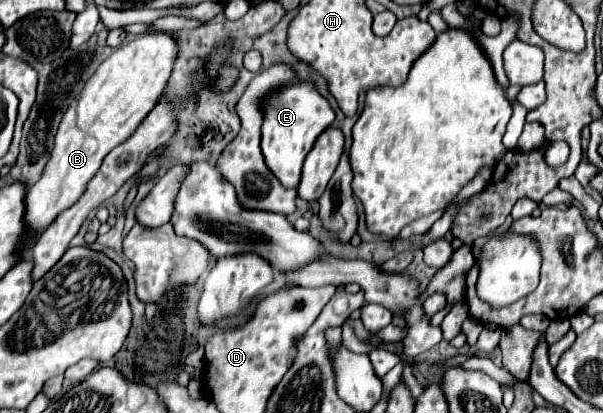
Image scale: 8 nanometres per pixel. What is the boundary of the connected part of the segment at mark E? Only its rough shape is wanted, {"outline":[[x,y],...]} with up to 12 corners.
{"outline":[[312,83],[264,103],[262,151],[290,189],[334,111]]}

